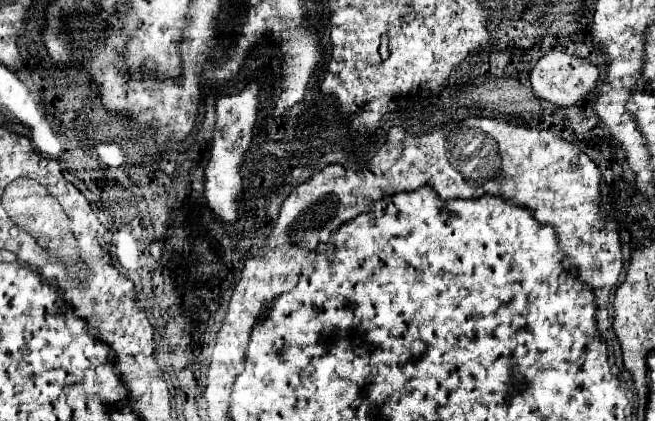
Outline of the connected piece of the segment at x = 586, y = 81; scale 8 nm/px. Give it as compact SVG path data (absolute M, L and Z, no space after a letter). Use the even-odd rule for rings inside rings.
M549 51L543 55L537 65L531 69L531 87L537 97L557 105L557 107L567 107L567 105L577 105L593 93L597 79L599 79L599 65L589 61L587 57L579 55L569 55L565 51Z

